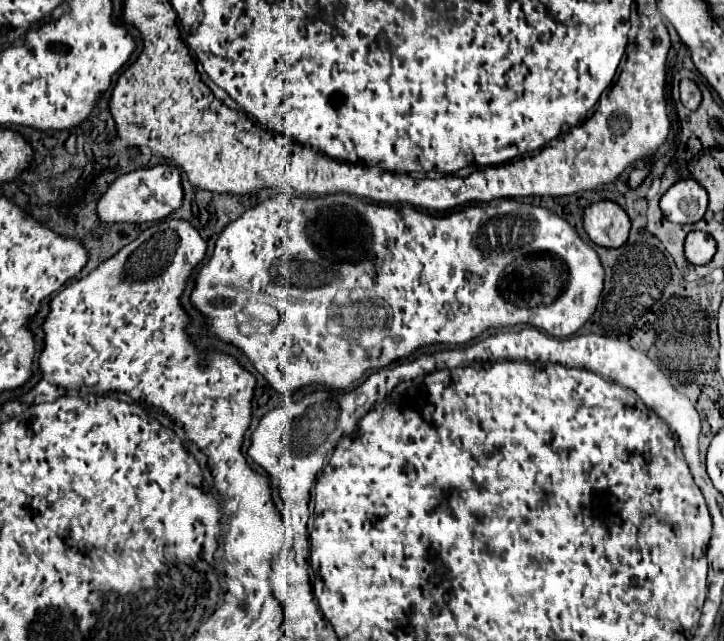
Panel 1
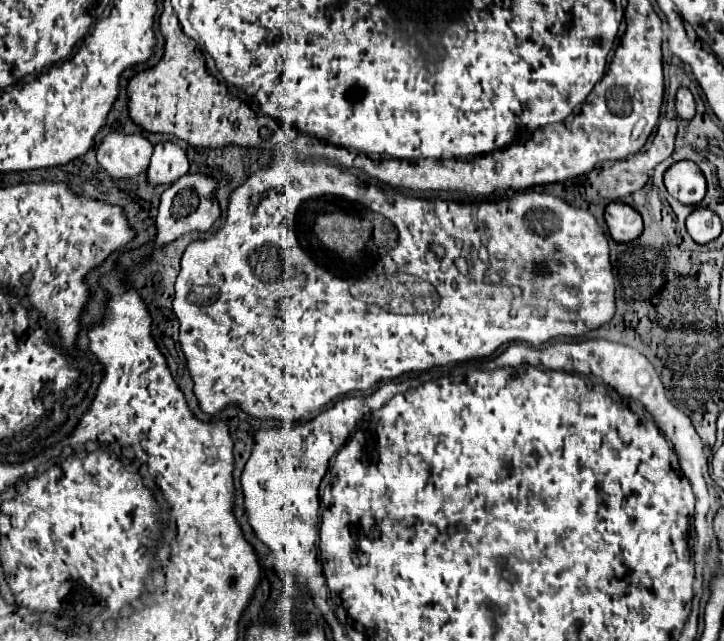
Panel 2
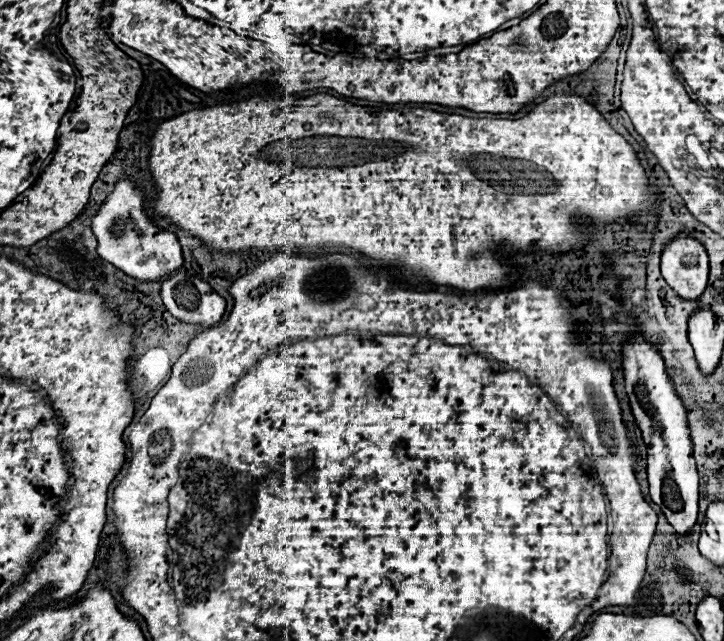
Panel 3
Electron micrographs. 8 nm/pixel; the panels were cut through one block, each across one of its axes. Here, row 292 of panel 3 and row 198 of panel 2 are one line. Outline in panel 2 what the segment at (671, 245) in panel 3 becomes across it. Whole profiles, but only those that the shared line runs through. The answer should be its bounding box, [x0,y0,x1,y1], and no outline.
[664,160,706,204]

